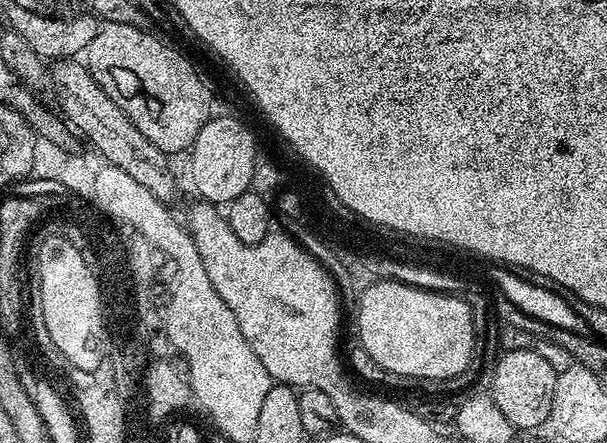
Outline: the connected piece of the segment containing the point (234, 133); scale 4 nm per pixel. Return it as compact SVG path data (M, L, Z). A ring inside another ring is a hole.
M236 115L232 118L208 120L190 149L192 156L192 184L201 201L217 206L226 206L238 194L249 191L254 178L254 166L258 159L256 136Z

